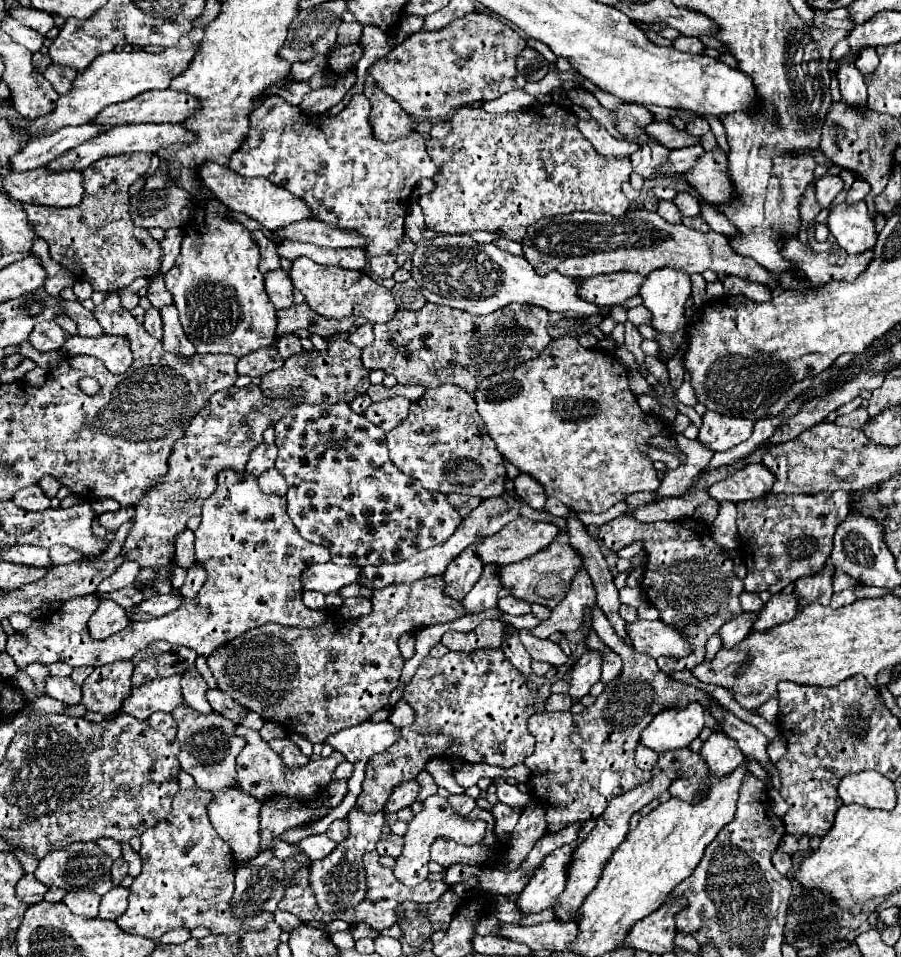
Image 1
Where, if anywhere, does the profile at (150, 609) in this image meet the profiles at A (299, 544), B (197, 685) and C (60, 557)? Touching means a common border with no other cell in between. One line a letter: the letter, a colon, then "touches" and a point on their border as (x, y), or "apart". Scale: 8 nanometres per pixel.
A: touches (159, 616)
B: apart
C: apart

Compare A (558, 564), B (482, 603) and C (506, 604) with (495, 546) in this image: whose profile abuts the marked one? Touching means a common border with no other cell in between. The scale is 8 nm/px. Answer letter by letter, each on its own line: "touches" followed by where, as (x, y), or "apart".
A: touches (534, 554)
B: touches (493, 562)
C: apart

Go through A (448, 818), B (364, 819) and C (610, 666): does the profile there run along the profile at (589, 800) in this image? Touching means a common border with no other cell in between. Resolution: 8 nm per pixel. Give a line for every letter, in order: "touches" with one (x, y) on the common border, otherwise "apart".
A: apart
B: apart
C: touches (621, 661)

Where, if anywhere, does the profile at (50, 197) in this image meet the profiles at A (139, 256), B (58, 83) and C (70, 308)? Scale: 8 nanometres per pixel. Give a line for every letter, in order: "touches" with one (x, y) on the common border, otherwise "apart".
A: touches (61, 206)
B: apart
C: apart

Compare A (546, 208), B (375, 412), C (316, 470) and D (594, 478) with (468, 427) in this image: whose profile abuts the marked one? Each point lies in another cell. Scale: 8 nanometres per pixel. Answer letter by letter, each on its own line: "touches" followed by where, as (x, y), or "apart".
A: apart
B: touches (402, 419)
C: touches (407, 474)
D: touches (486, 428)

